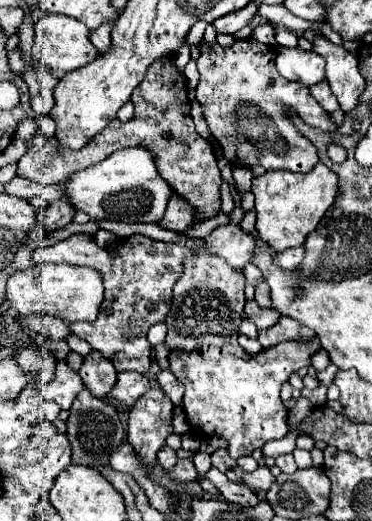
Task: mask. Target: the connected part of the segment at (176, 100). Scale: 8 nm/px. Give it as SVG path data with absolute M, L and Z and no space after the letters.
M165 59L153 61L153 65L147 69L147 77L137 85L135 93L131 95L131 101L135 105L135 117L129 123L107 125L89 141L89 145L85 145L85 149L49 153L49 149L53 149L53 139L43 135L35 137L33 145L17 161L17 177L33 179L43 185L61 183L67 181L69 173L97 165L113 151L141 145L157 155L157 169L161 171L161 177L173 187L173 191L185 197L195 209L201 209L201 219L211 219L213 215L217 215L221 209L219 185L223 183L223 179L219 175L211 143L201 139L195 131L193 119L189 115L187 79L183 77L183 73L179 69L177 73L171 71L171 63Z

